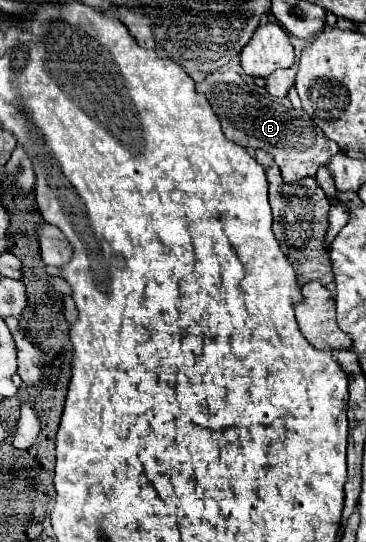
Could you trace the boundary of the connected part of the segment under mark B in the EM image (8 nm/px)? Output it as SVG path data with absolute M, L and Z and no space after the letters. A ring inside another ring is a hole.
M216 70L196 84L196 92L204 94L218 116L228 140L242 148L260 148L268 152L280 166L284 182L292 184L306 176L316 176L316 170L330 162L340 152L338 144L328 140L304 110L286 108L284 104L260 94L260 88L250 86L242 74L234 70Z

